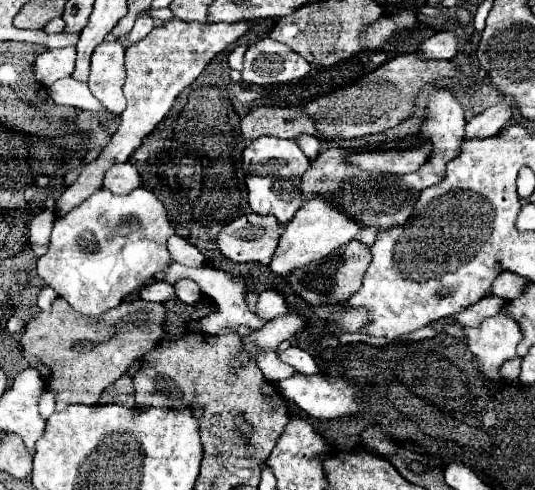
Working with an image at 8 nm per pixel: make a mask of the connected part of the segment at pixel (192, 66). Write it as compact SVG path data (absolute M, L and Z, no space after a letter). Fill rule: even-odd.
M169 20L157 28L153 28L141 42L127 48L125 52L125 68L127 68L127 82L125 82L125 98L127 108L121 114L121 126L111 136L111 142L103 148L103 152L89 164L81 168L79 178L61 194L57 200L57 216L65 216L71 208L87 200L93 192L97 192L103 184L105 172L119 162L127 162L131 152L141 144L141 140L169 114L173 100L187 88L203 70L205 66L223 52L229 44L237 42L253 22L239 20L239 22L217 22L217 24L201 24L201 22L185 22L185 20Z

